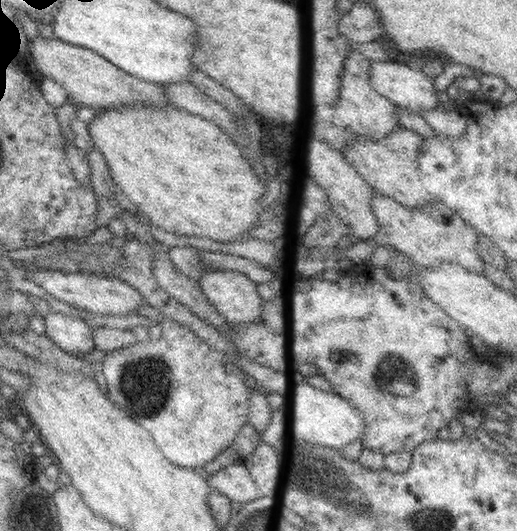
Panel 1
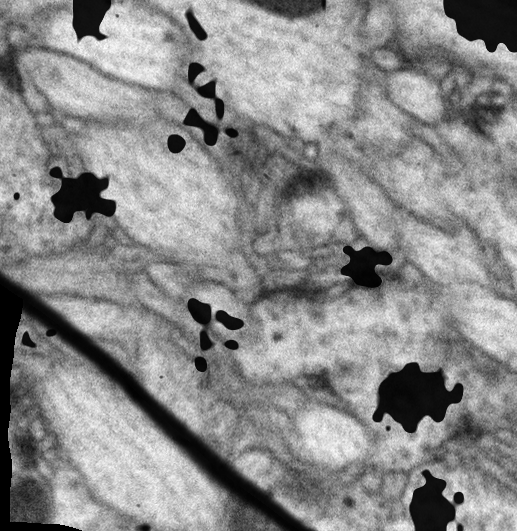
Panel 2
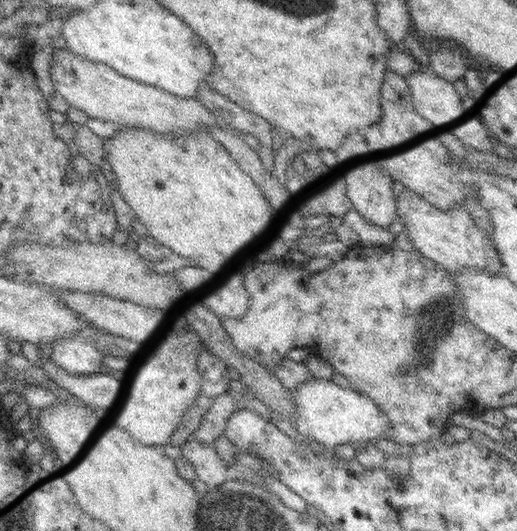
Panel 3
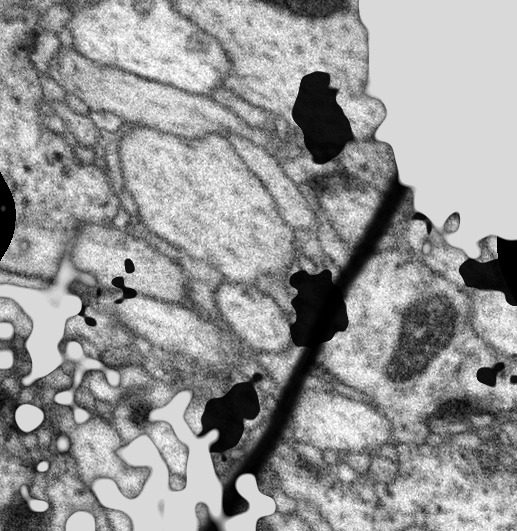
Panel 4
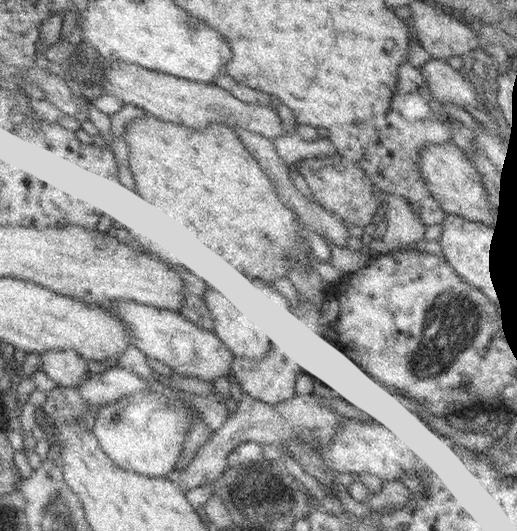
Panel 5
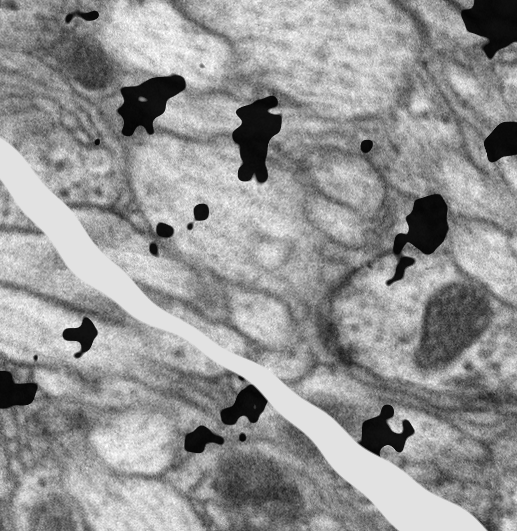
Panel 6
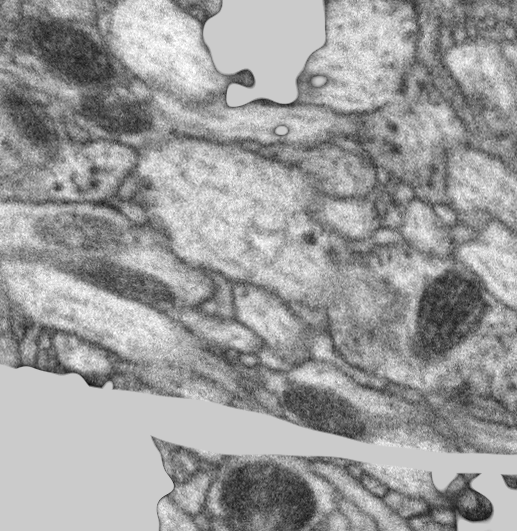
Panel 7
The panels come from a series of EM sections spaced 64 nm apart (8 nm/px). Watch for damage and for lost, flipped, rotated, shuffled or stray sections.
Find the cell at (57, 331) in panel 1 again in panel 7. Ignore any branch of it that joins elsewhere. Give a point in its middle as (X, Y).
(87, 359)

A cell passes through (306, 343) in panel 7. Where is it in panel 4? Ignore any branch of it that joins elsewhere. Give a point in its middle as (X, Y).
(258, 318)

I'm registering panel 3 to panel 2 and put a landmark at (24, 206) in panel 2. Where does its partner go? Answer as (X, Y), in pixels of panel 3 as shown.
(45, 203)

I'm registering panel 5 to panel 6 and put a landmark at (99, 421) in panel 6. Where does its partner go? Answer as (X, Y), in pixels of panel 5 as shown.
(105, 416)

